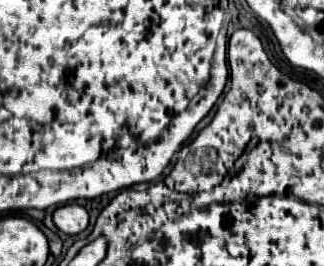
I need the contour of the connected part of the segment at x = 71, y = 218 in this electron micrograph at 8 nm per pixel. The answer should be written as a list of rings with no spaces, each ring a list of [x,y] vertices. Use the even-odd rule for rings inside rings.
[[[77,203],[61,205],[53,213],[53,223],[57,225],[59,231],[63,231],[67,235],[77,235],[77,233],[83,233],[87,229],[89,213],[85,207],[77,205]]]

